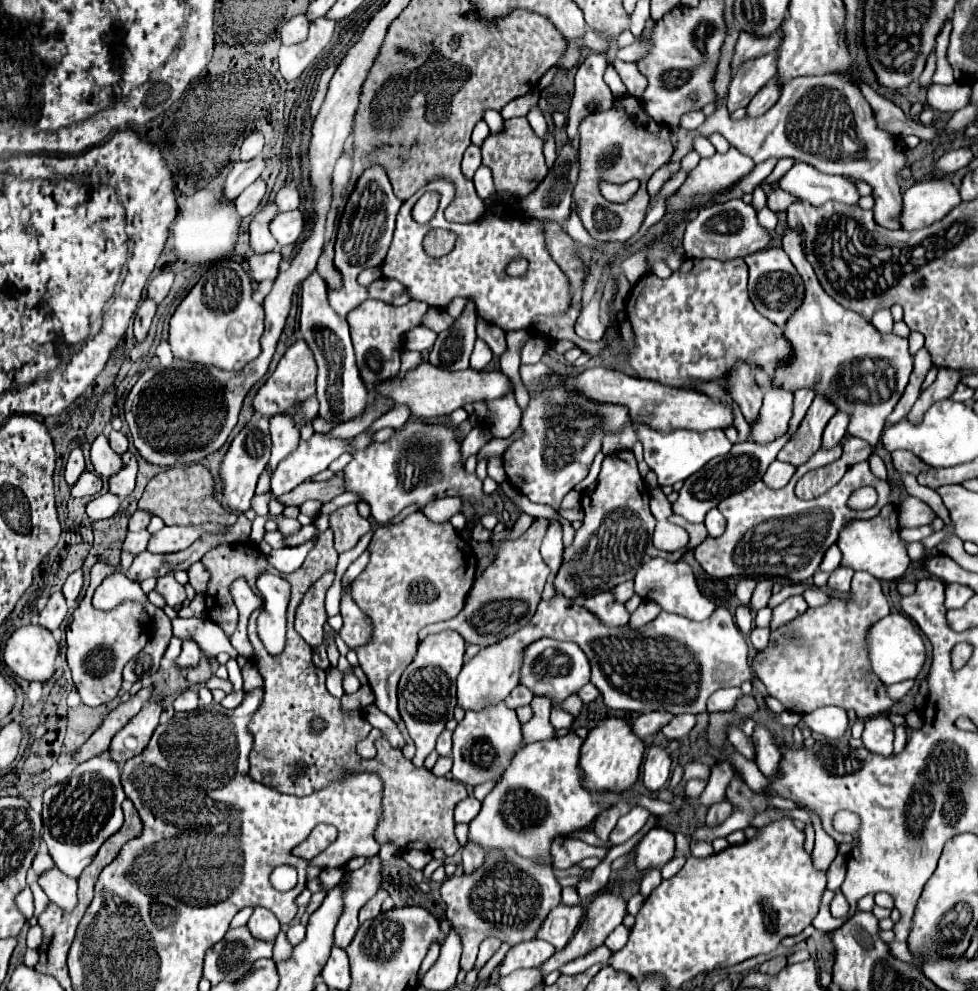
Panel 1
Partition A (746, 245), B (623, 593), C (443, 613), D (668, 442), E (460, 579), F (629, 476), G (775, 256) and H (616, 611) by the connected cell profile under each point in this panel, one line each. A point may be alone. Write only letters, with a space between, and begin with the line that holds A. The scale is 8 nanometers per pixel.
A
B
C E
D
F
G
H

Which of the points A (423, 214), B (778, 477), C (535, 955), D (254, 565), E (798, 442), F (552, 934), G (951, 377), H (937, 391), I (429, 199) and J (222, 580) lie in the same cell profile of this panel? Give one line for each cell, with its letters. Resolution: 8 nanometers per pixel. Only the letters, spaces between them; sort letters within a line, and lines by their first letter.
A I
B
C
D J
E
F
G H

